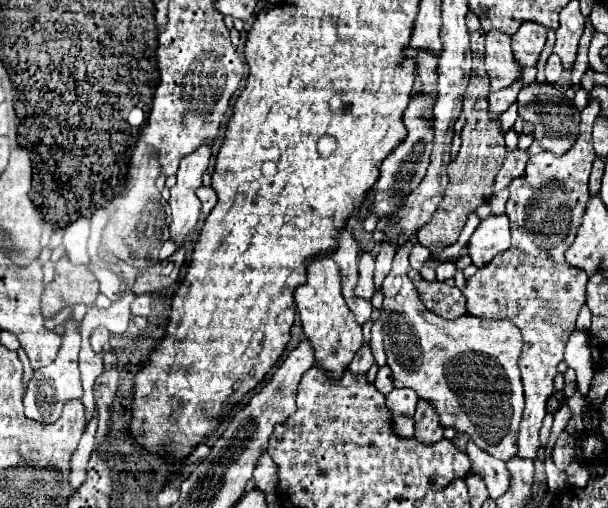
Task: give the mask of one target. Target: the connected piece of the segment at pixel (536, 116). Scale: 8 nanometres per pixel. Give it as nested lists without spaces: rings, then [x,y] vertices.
[[[531,83],[531,85],[523,87],[519,97],[517,97],[517,105],[519,105],[518,113],[523,120],[532,122],[533,127],[535,127],[533,137],[545,147],[545,151],[549,151],[553,155],[563,155],[577,141],[577,135],[579,135],[579,111],[575,109],[575,105],[571,105],[571,101],[555,103],[549,89],[547,89],[547,85]]]

